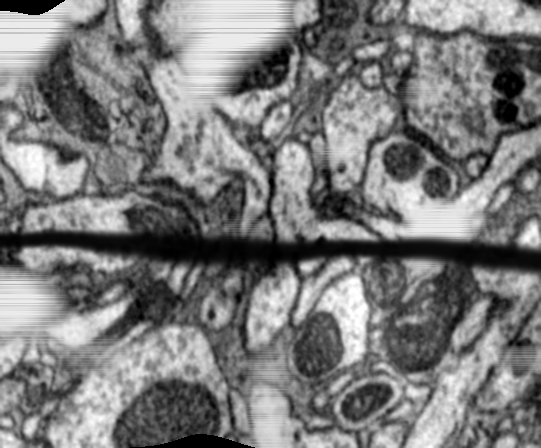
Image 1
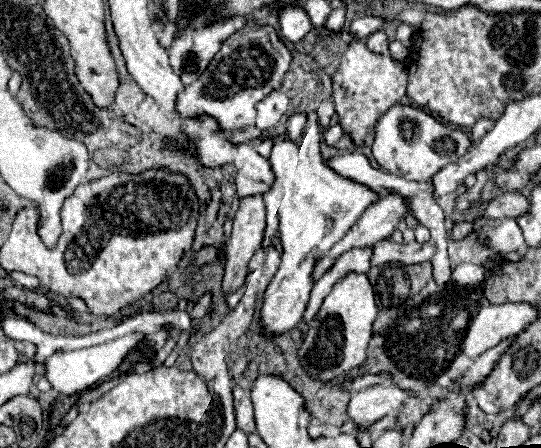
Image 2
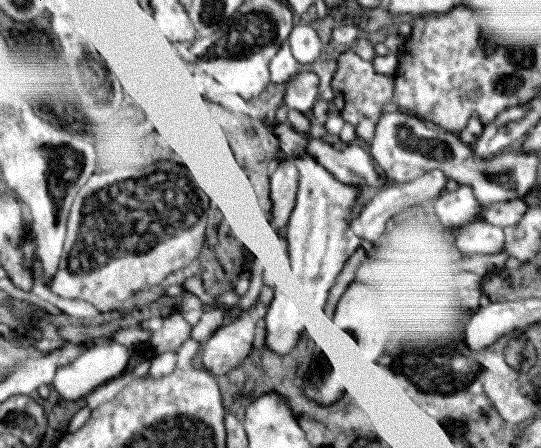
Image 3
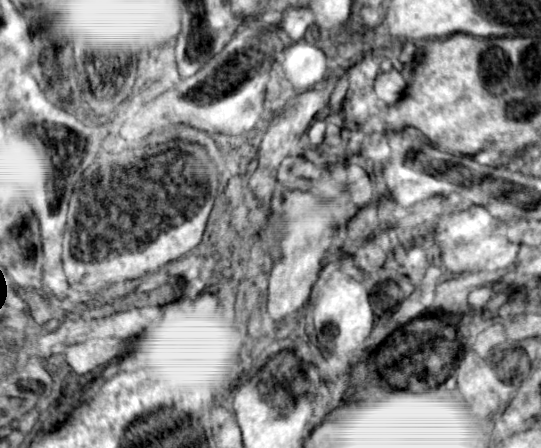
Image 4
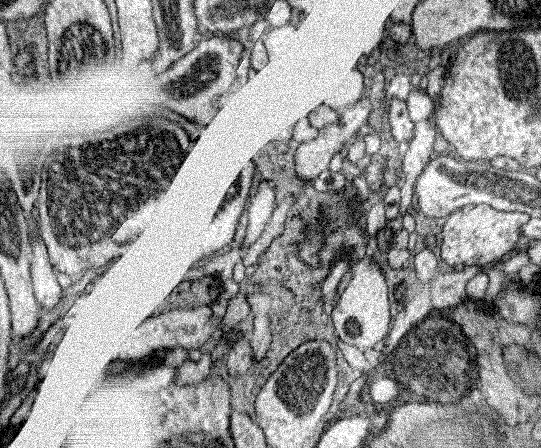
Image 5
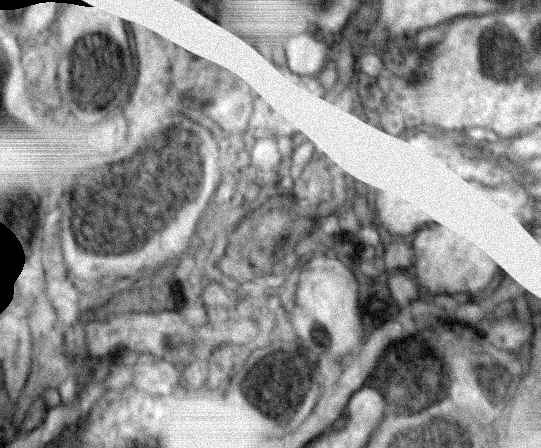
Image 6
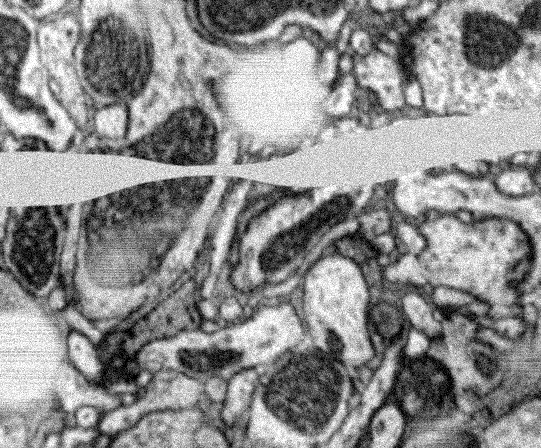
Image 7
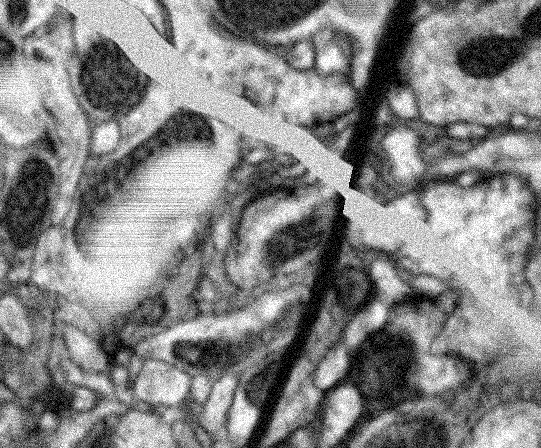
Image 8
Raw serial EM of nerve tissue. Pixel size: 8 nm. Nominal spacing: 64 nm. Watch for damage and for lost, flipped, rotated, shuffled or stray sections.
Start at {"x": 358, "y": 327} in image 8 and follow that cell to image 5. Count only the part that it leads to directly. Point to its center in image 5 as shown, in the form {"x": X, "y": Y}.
{"x": 446, "y": 290}

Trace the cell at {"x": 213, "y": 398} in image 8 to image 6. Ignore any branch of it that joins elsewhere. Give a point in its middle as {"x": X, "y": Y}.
{"x": 220, "y": 362}

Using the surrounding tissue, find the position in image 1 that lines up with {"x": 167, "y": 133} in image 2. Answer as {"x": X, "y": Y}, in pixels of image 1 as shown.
{"x": 174, "y": 141}

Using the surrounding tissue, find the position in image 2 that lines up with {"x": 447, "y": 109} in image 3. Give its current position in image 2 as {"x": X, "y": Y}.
{"x": 456, "y": 108}

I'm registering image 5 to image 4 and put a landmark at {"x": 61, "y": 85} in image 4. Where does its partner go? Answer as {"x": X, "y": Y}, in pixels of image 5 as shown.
{"x": 35, "y": 81}

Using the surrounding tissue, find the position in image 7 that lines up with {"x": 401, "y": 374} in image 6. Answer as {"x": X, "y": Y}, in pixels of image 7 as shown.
{"x": 416, "y": 388}

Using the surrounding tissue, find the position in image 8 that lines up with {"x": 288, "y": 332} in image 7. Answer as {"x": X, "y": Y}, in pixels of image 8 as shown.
{"x": 289, "y": 324}

